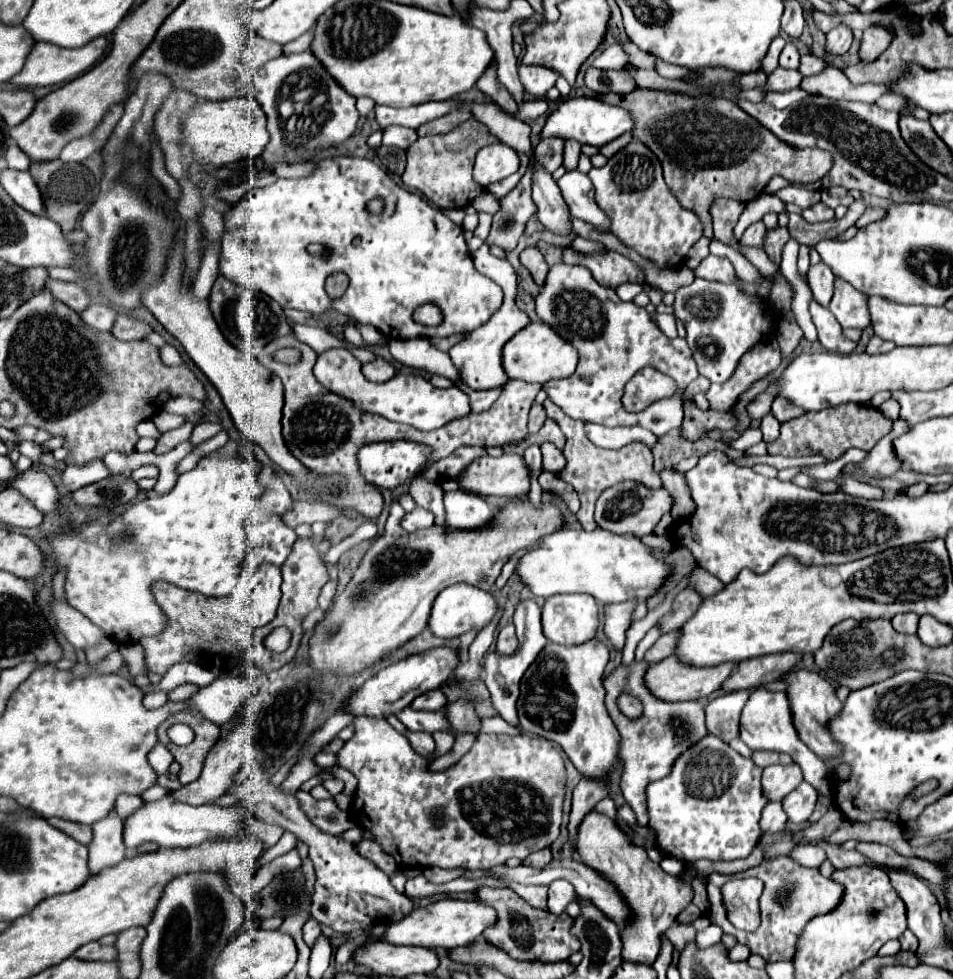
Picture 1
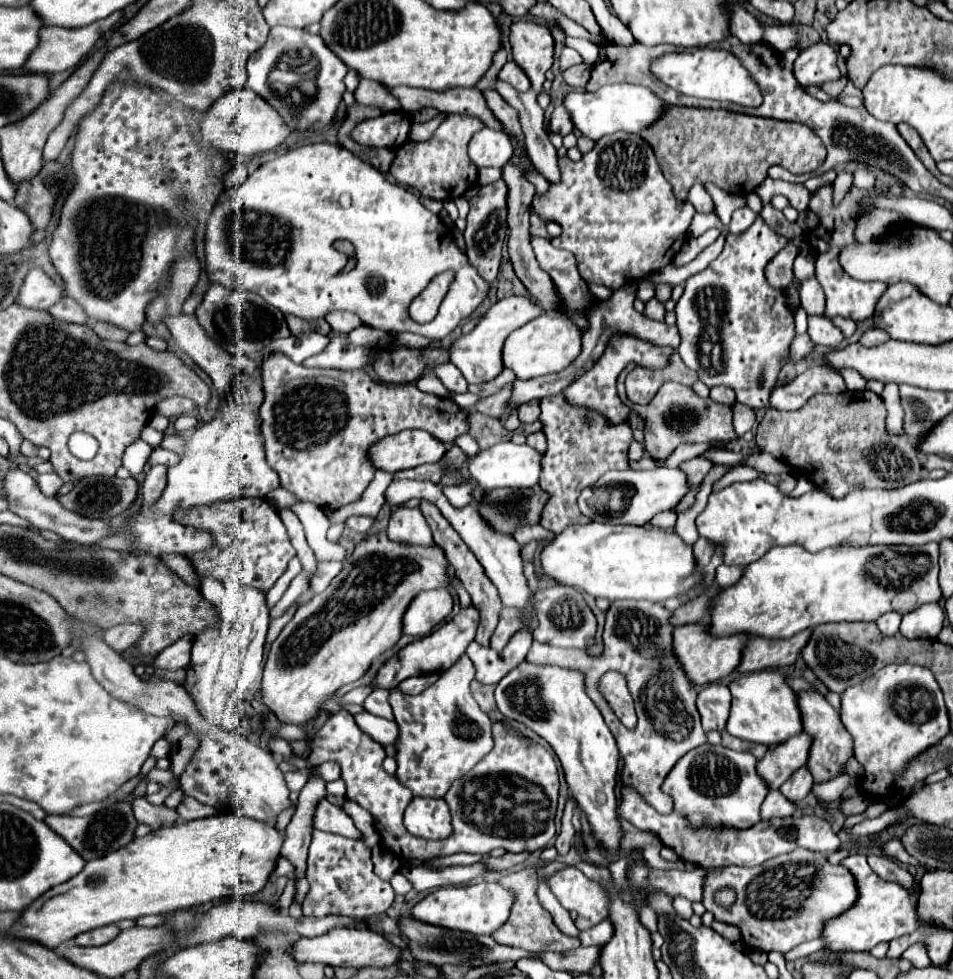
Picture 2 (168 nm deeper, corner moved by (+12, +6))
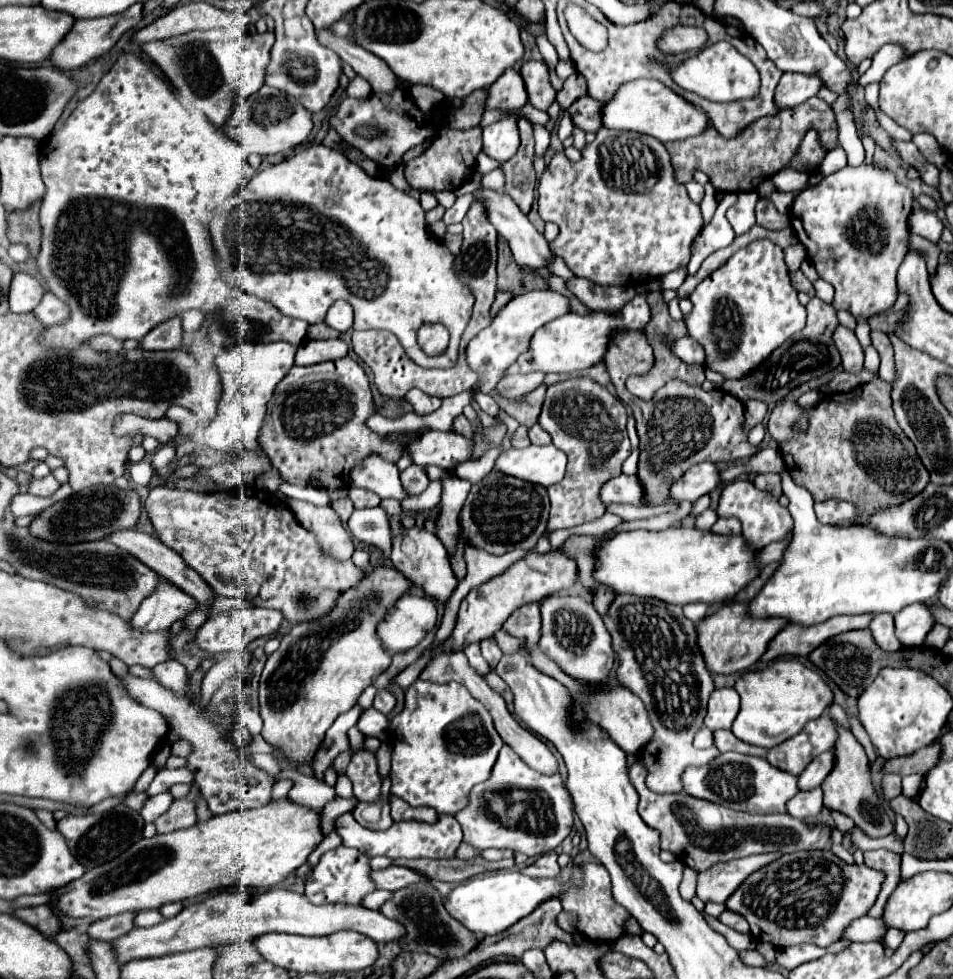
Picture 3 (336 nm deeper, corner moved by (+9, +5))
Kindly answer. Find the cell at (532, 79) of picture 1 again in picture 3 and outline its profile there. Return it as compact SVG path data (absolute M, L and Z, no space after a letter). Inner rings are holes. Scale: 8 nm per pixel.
M511 67L491 85L489 89L489 99L487 99L487 109L515 109L523 107L527 103L527 89L523 77Z

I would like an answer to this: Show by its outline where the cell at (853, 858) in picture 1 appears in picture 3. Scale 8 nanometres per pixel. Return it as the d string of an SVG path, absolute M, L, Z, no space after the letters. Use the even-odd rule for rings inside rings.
M635 763L629 769L629 779L639 793L639 817L661 833L661 849L671 851L681 863L695 871L713 867L715 863L733 861L761 853L795 853L803 849L825 849L831 841L831 827L825 823L805 823L787 813L779 815L749 815L727 809L717 803L687 797L685 793L657 795L645 787L647 771Z

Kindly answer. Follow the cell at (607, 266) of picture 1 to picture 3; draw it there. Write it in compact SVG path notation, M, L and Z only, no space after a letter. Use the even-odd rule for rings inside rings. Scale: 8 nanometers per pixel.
M599 129L595 141L583 149L579 163L571 163L565 153L555 153L539 179L537 195L541 219L553 221L561 229L559 237L551 241L555 255L563 257L577 277L605 287L643 283L651 277L663 277L679 265L687 265L691 243L703 229L699 205L689 199L683 185L677 185L665 145L641 133Z

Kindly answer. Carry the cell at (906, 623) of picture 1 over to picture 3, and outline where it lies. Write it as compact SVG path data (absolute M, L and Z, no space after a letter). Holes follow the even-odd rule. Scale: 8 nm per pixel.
M877 613L869 625L873 637L875 637L875 643L881 647L881 649L887 649L887 651L897 651L901 649L903 645L897 641L895 637L895 623L893 623L893 615L889 613Z

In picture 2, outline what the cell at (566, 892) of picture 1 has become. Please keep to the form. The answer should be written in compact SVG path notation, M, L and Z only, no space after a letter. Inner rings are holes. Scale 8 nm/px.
M564 868L550 878L550 890L566 910L576 910L578 930L588 930L608 918L610 898L578 868Z

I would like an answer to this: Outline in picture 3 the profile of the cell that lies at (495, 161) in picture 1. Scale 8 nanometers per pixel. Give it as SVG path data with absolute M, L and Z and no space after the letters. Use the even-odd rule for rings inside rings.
M515 117L501 119L483 129L483 151L489 157L503 163L517 153L517 147L519 147L519 131Z

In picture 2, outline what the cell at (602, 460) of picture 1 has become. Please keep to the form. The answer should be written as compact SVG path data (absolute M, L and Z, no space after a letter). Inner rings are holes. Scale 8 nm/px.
M556 394L556 396L548 396L540 400L540 422L542 422L542 430L548 438L548 450L544 454L542 460L542 474L540 474L540 488L544 492L550 494L544 510L542 510L542 520L540 524L548 530L552 530L554 534L560 534L564 528L572 526L572 524L590 524L592 518L584 516L578 510L578 496L580 492L594 484L604 472L608 470L628 470L628 446L632 442L632 428L624 422L624 424L608 424L608 420L604 420L604 416L600 416L598 412L588 412L584 408L572 408L566 400L564 394Z

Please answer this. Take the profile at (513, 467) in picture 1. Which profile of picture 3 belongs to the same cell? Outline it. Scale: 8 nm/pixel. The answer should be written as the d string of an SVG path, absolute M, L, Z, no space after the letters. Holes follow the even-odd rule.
M529 445L525 449L507 449L495 461L495 471L519 477L523 481L549 487L563 479L567 457L555 445L539 447Z

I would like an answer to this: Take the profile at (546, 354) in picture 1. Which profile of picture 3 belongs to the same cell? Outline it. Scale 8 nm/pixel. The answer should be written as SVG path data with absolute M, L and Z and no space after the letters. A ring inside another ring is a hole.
M637 295L631 299L627 307L623 307L619 317L605 315L605 313L593 313L593 315L577 315L577 313L567 313L559 319L549 321L547 325L539 327L535 335L529 341L529 349L519 355L517 363L512 365L506 375L528 374L528 373L571 373L579 369L593 367L595 363L601 361L605 349L607 349L607 339L613 329L631 329L639 331L647 325L649 321L649 305L643 295Z

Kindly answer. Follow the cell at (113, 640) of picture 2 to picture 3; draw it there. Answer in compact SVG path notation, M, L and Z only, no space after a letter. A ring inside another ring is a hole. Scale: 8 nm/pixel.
M163 579L155 593L151 593L131 617L131 627L141 633L167 631L173 621L183 619L197 609L197 601L183 593L179 587Z

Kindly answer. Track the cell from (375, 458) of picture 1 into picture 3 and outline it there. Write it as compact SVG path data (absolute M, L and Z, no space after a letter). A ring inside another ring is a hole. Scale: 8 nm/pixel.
M427 431L417 441L407 445L409 457L415 465L437 465L441 469L453 469L469 459L473 439L465 439L455 431Z

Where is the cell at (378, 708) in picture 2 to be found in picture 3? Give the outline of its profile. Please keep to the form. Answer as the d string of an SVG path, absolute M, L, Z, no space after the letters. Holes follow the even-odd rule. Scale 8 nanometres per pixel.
M381 689L381 691L377 691L377 695L375 695L373 707L375 707L375 709L379 709L381 713L389 715L389 713L393 711L393 707L395 707L395 697L393 697L389 691Z

